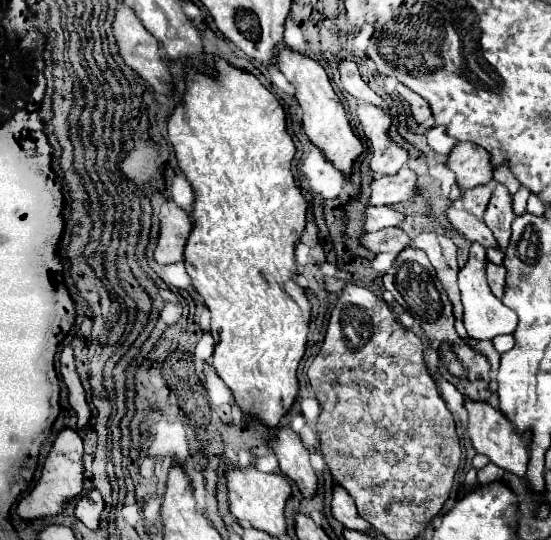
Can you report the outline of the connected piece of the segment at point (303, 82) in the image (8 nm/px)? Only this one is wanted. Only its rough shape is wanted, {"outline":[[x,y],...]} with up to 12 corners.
{"outline":[[276,50],[306,136],[346,176],[362,154],[328,74],[308,54]]}

